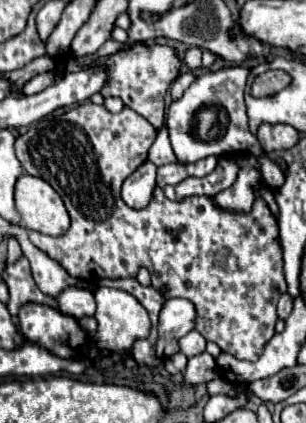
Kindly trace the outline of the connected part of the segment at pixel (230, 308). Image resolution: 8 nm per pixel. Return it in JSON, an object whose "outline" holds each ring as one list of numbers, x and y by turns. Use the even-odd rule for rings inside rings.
{"outline":[[94,103,76,105,58,119,46,117,30,125,28,131,16,139,16,155,30,175,42,177,60,193,72,219,66,235,46,237,36,235,36,231,28,231,30,241,48,257,58,261,72,277,82,281,136,277,138,269,146,267,152,275,152,287,166,299,184,297,192,301,196,307,196,331,202,333,206,341,214,341,224,353,230,353,236,359,256,361,262,355,264,345,274,335,274,325,278,321,276,305,280,295,288,289,282,269,282,249,276,241,278,223,258,195,252,213,248,215,224,211,216,207,210,197,170,201,160,189,154,191,154,197,146,209,126,209,126,203,120,197,120,185,148,159,148,149,152,147,154,139,156,129,132,109,124,107,120,113,110,115,104,105]]}

